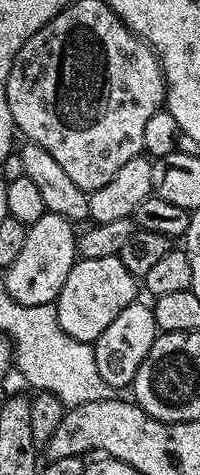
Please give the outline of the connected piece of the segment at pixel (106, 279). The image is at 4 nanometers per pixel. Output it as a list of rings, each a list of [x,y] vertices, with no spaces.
[[[118,255],[76,258],[73,269],[69,269],[69,277],[65,277],[65,285],[61,285],[61,293],[54,302],[57,321],[61,321],[61,329],[65,329],[69,337],[77,337],[77,341],[94,344],[101,333],[109,329],[109,325],[117,318],[117,313],[136,302],[138,295],[135,294],[138,291],[141,291],[141,287],[136,275],[129,273],[129,269],[121,265]]]

